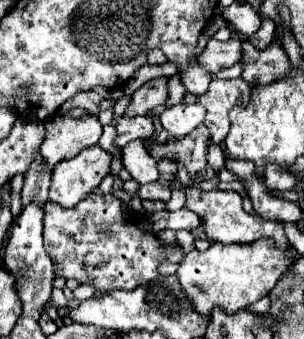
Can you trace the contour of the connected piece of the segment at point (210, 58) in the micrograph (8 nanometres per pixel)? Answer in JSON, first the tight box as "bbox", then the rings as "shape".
{"bbox":[198,34,244,74],"shape":[[[234,34],[230,36],[228,42],[220,42],[216,38],[210,38],[208,44],[206,44],[206,50],[200,54],[198,60],[208,72],[216,74],[216,72],[220,72],[224,68],[230,68],[232,64],[240,62],[242,44],[244,44],[244,40],[236,38]]]}

